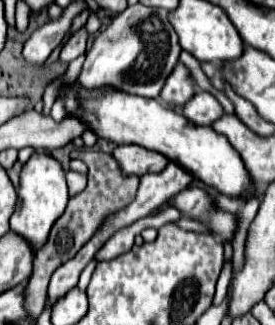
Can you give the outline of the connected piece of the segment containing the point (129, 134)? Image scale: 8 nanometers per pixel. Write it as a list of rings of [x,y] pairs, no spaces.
[[[77,80],[63,86],[57,98],[63,98],[63,102],[67,102],[67,110],[71,110],[71,116],[85,120],[85,126],[99,138],[115,144],[139,144],[147,150],[161,152],[171,162],[191,172],[205,186],[213,186],[221,194],[243,194],[251,198],[255,192],[249,172],[225,136],[211,130],[211,126],[191,124],[187,118],[183,118],[183,114],[163,106],[157,98],[119,94],[119,90],[107,90],[107,86],[103,86],[103,90],[83,90]]]

